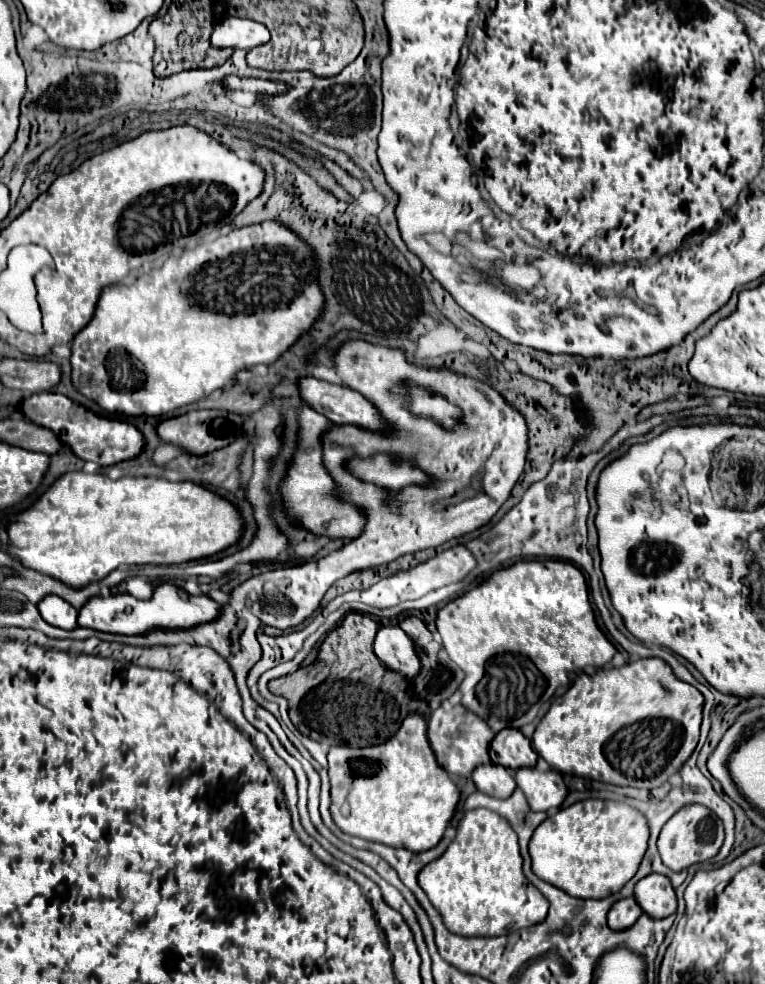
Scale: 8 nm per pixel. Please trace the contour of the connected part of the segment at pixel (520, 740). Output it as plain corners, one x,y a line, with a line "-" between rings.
505,728
501,730
491,746
489,746
489,758
493,764
505,766
505,768
523,768
523,766
535,766
537,754
531,748
531,740
521,734
517,728

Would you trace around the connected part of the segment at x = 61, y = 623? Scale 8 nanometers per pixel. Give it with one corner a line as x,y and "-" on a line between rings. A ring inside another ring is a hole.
45,596
41,600
41,604
37,604
39,614
45,622
49,622
51,626
63,628
63,630
73,630
77,628
77,610
65,602
59,596

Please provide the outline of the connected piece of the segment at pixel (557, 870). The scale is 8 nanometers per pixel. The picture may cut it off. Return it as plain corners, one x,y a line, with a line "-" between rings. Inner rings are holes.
583,800
543,820
531,836
531,870
573,898
605,898
623,888
637,872
647,848
645,816
625,802

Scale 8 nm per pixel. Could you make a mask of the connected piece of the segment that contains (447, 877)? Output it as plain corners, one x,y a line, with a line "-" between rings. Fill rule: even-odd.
477,808
463,814
457,836
443,856
419,872
419,886
437,908
449,932
459,936
503,936
547,916
549,902
521,872
517,834
499,814

